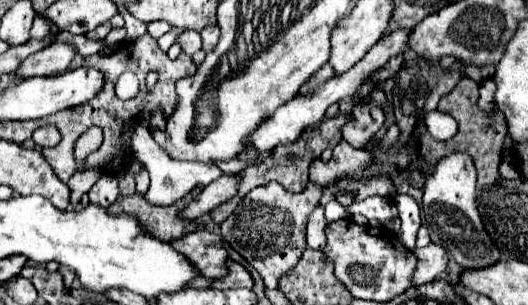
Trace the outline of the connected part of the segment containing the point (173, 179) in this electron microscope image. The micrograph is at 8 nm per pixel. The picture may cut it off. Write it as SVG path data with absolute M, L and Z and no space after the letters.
M140 125L134 129L134 141L132 141L132 147L134 147L134 155L138 161L142 161L150 173L150 189L148 193L144 195L148 203L154 203L154 205L172 205L176 203L178 199L182 199L186 193L190 193L198 183L202 185L210 185L212 181L216 181L218 177L222 177L224 173L210 165L210 163L192 163L192 161L178 161L178 159L172 159L150 135L150 129Z

